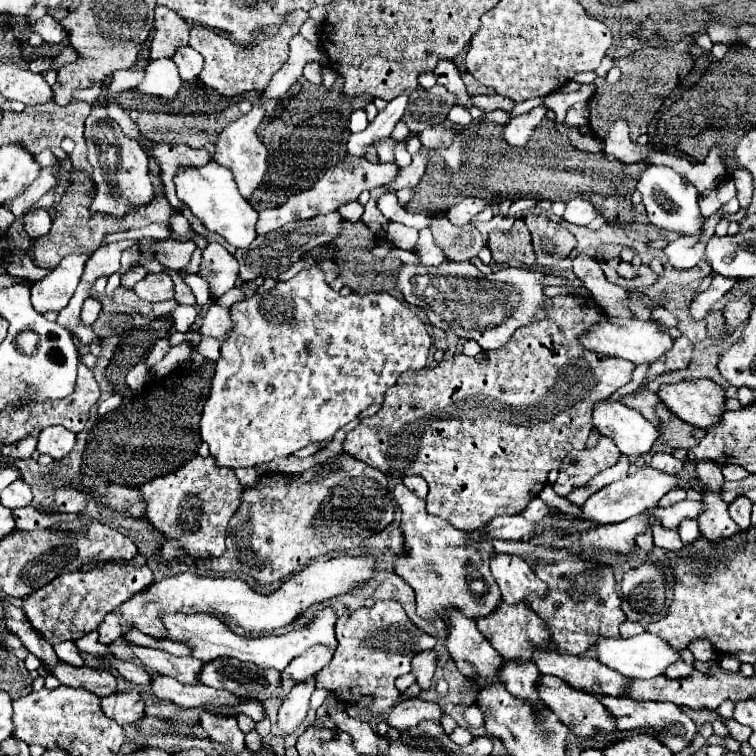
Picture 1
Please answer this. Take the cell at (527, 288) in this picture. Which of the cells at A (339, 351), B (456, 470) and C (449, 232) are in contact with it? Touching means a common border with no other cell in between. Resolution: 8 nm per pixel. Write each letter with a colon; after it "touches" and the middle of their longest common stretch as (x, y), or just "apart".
A: touches (411, 306)
B: touches (521, 327)
C: touches (458, 261)

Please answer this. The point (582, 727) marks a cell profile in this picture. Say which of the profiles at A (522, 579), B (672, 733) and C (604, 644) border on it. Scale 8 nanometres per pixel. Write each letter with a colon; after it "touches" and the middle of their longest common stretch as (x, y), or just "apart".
A: apart
B: touches (607, 711)
C: apart

